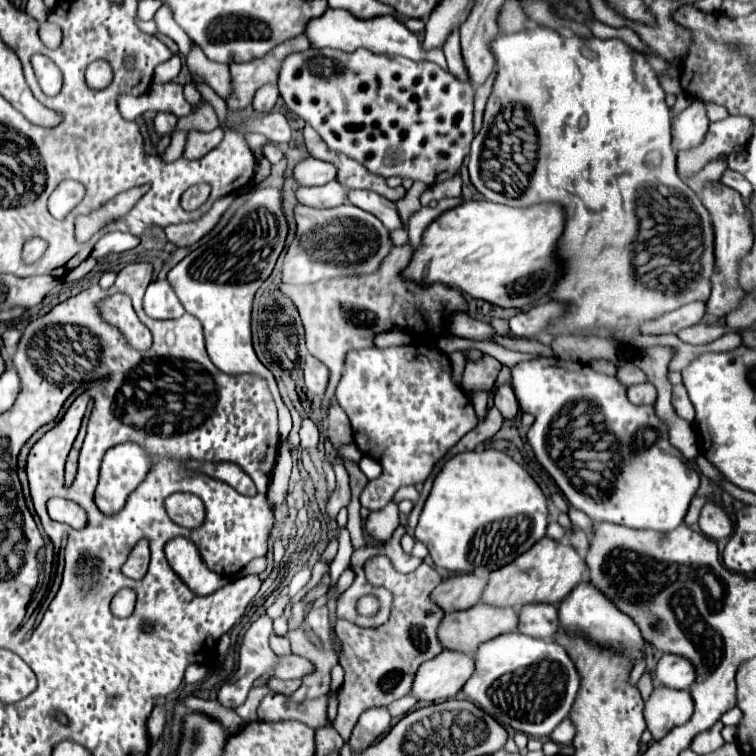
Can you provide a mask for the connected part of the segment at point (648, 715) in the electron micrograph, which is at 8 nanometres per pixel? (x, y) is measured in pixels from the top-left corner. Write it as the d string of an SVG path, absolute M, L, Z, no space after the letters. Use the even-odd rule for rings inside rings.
M654 688L646 702L644 718L654 740L662 740L672 728L690 720L694 710L688 690Z

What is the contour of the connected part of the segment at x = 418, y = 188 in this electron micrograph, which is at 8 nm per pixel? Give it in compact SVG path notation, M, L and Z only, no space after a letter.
M416 182L416 184L406 192L406 196L404 196L400 202L396 202L398 212L402 214L402 220L404 220L404 218L408 220L414 212L418 212L418 210L422 208L422 204L418 202L418 198L420 198L420 194L422 194L424 188L428 188L428 186L422 184L422 182Z

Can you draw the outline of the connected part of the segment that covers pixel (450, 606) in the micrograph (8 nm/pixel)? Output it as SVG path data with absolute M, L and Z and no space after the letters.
M476 574L450 576L432 592L432 600L446 612L466 610L476 606L482 600L482 592L486 588L486 580Z

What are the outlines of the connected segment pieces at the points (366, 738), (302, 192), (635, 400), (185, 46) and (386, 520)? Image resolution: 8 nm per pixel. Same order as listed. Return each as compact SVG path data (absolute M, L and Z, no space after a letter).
M370 708L366 710L358 724L354 726L354 732L350 736L350 746L352 750L358 754L364 748L368 748L372 742L376 742L388 728L390 728L392 716L388 712L388 708Z
M336 180L318 188L298 188L296 198L304 206L314 206L314 208L334 208L346 202L346 192L348 188L344 184L338 184Z
M650 382L634 384L628 388L628 400L632 404L654 404L656 402L656 388Z
M164 4L164 6L156 12L154 20L156 20L158 32L170 36L170 38L178 44L178 48L180 48L180 56L186 58L186 52L188 52L190 48L194 48L194 42L192 42L190 36L176 24L176 20L174 20L174 16L172 16L172 8Z
M392 500L378 512L370 512L366 520L366 532L380 542L386 542L398 526L398 504Z

